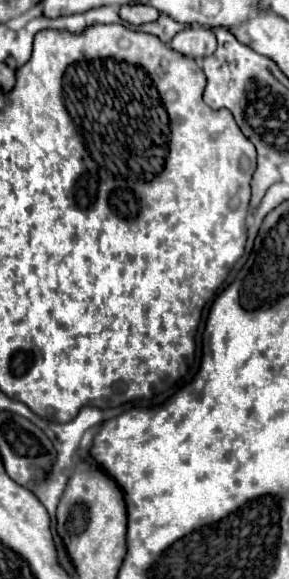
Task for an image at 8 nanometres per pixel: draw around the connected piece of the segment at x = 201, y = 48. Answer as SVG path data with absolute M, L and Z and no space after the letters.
M187 27L173 37L169 47L183 53L183 55L193 57L193 59L203 59L215 51L217 39L215 39L215 33L211 29Z

